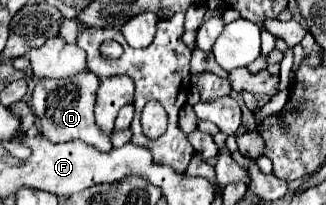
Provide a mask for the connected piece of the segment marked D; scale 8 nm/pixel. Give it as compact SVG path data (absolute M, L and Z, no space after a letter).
M79 73L75 77L65 79L41 79L31 95L31 109L39 119L39 131L43 137L47 137L51 143L63 143L63 141L85 141L87 145L99 149L99 151L111 151L111 139L103 135L93 119L93 103L95 103L95 91L97 91L99 79L95 73Z

